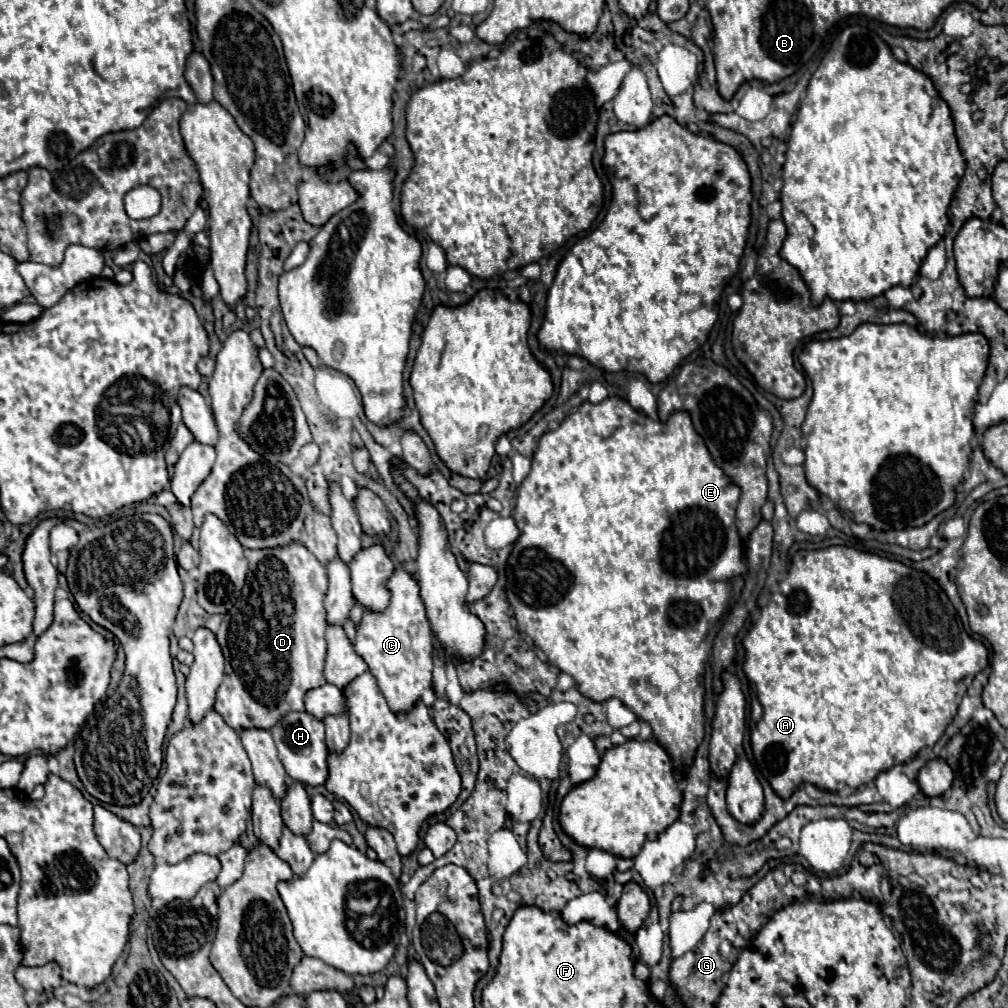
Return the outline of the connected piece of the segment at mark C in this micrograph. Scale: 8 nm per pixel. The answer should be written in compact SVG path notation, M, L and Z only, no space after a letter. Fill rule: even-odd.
M402 564L394 566L392 576L386 580L386 588L390 590L388 608L382 612L364 608L362 620L356 628L354 648L376 676L388 706L394 712L406 712L416 704L422 690L432 686L432 630L424 614L418 582Z

